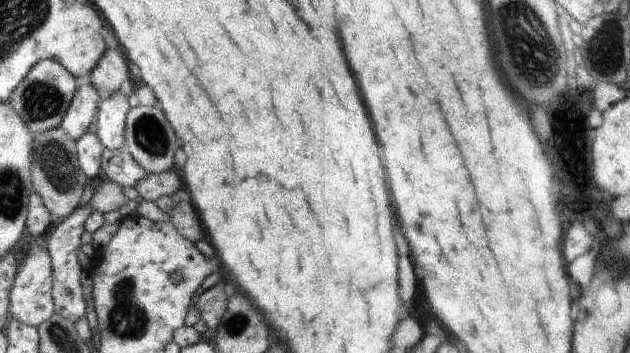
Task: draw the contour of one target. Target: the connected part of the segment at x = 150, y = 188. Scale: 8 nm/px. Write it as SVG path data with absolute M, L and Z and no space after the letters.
M164 171L163 173L148 174L134 187L144 201L152 201L153 203L160 196L172 196L174 193L182 194L182 184L180 177L173 171Z

